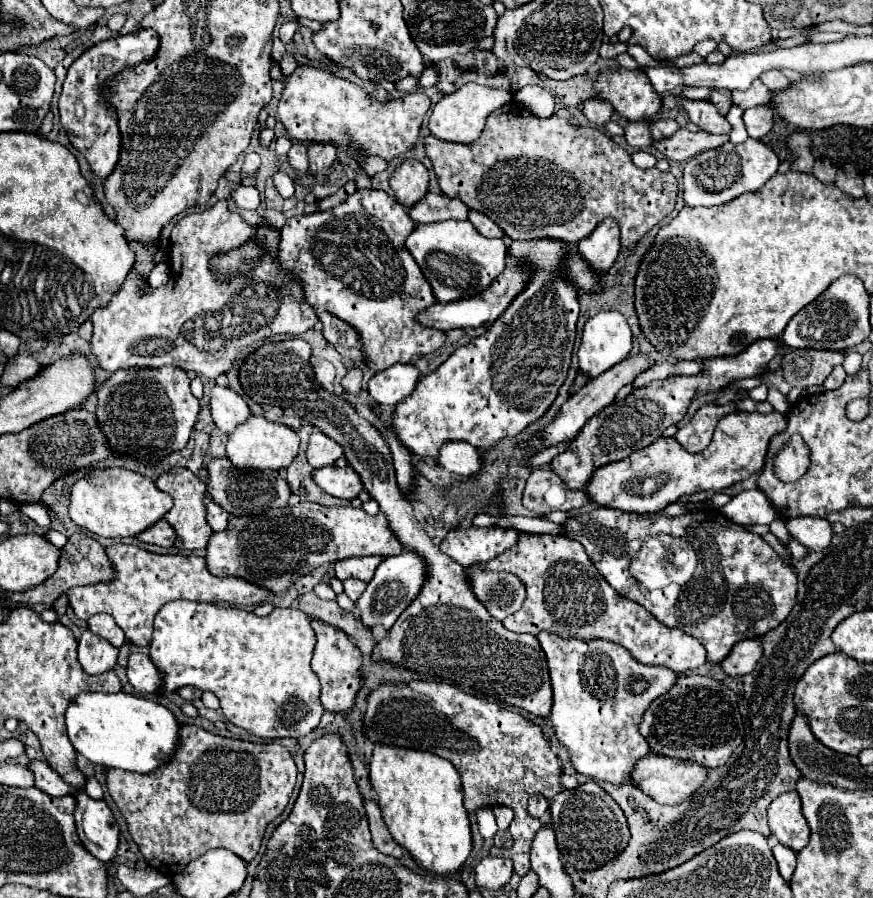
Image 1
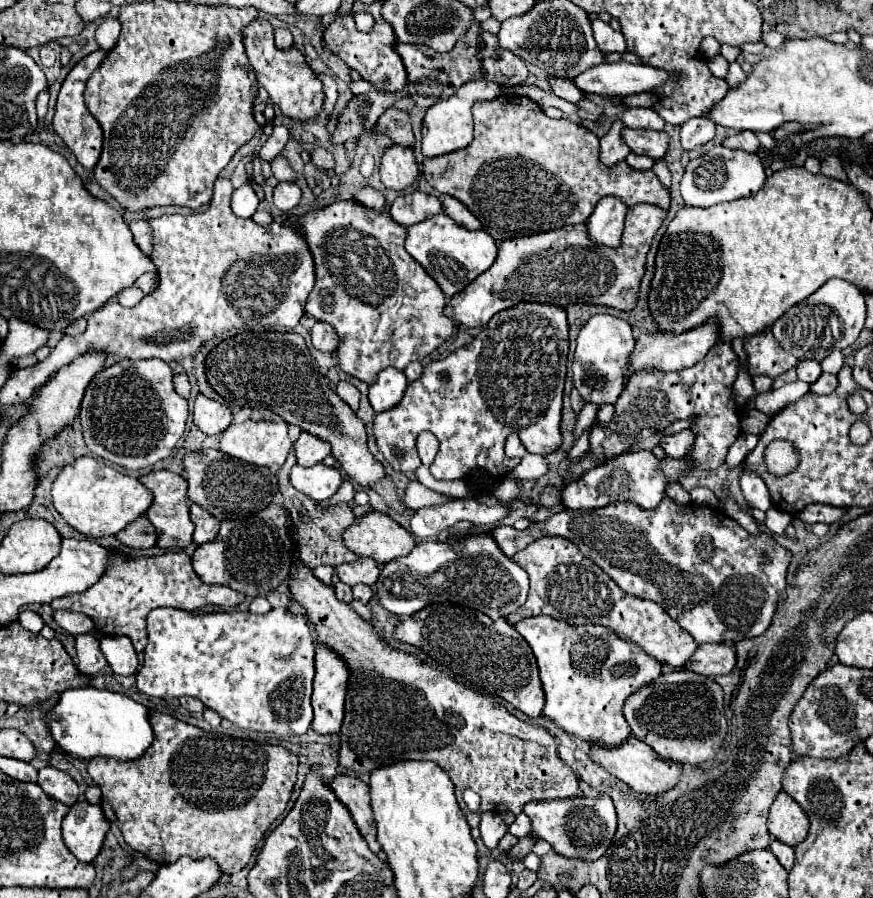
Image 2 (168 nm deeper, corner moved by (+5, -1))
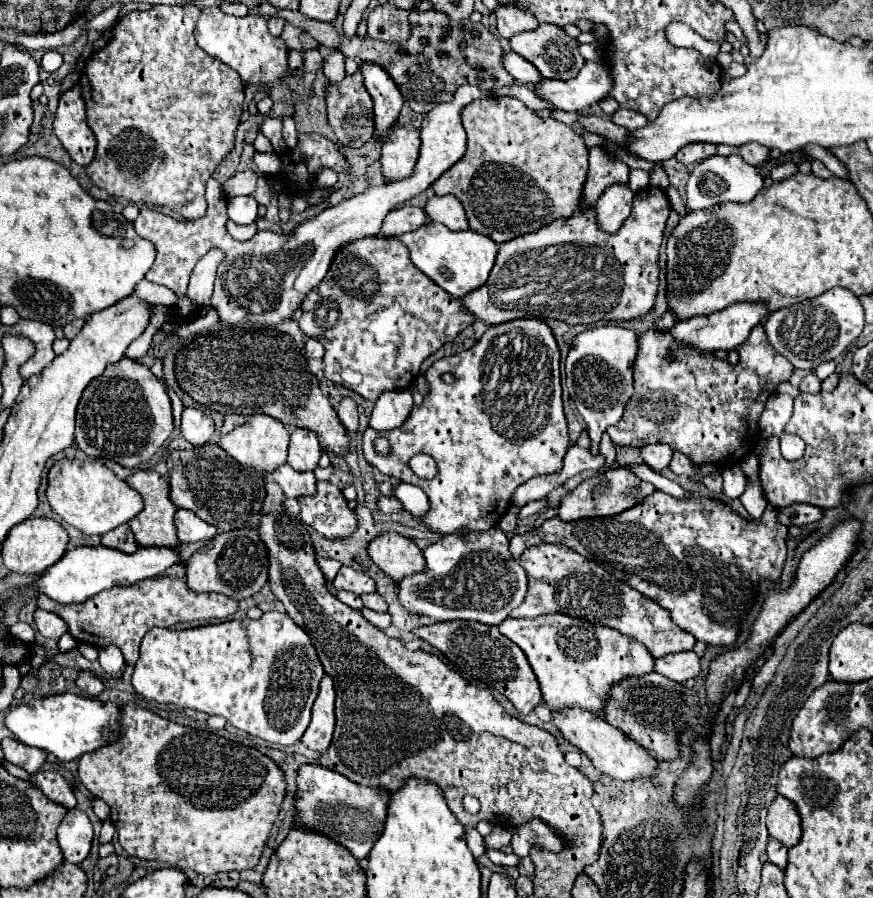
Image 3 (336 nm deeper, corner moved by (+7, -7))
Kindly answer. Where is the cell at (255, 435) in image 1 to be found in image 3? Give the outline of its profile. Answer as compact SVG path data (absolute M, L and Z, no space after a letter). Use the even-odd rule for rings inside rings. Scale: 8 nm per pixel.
M252 415L252 417L248 417L248 423L232 429L224 437L220 437L220 447L232 459L240 461L244 467L256 467L266 473L272 473L272 471L276 471L276 467L286 463L288 443L290 443L290 433L288 433L286 425L268 415Z

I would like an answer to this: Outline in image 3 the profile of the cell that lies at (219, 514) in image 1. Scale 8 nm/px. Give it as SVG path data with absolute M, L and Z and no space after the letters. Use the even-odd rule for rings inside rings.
M178 509L176 511L176 529L180 535L180 543L198 543L198 541L208 541L216 535L216 527L204 523L198 515L194 515L188 509Z

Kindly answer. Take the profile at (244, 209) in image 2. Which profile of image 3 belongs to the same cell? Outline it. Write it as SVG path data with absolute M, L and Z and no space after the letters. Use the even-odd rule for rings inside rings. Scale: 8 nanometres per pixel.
M232 197L228 199L228 217L238 225L248 225L256 221L258 203L254 197Z

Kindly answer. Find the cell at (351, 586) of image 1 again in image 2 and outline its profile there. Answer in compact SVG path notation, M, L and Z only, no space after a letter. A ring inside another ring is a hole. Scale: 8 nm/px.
M354 585L352 587L352 593L354 593L354 599L358 599L362 603L368 603L374 597L372 587L368 587L368 585Z

